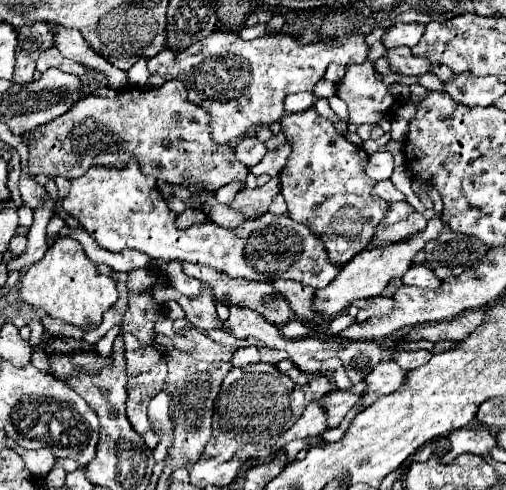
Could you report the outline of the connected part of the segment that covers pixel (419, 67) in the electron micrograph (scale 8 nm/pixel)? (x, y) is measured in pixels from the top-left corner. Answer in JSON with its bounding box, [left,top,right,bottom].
[384,46,430,76]

